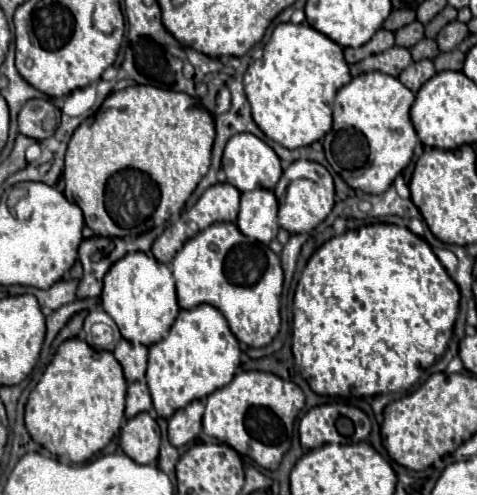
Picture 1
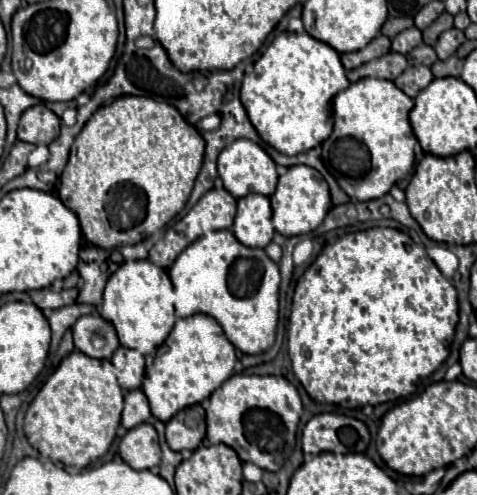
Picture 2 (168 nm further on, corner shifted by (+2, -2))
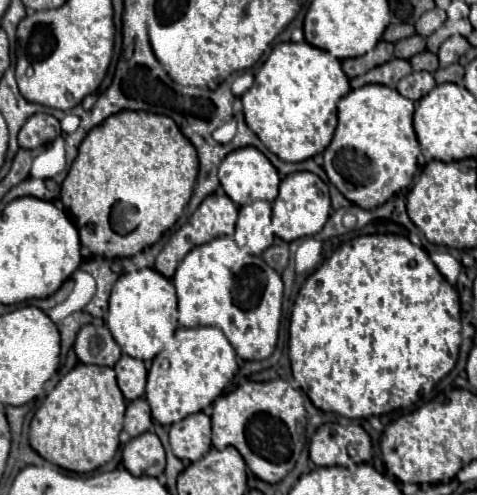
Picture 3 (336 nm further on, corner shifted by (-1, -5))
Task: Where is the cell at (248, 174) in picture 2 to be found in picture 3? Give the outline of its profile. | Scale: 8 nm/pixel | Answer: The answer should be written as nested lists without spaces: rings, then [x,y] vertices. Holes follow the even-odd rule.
[[[241,147],[241,149],[235,149],[231,151],[223,161],[221,161],[221,167],[219,167],[219,181],[221,181],[221,187],[223,191],[231,197],[231,201],[235,201],[235,205],[243,207],[255,199],[263,199],[263,201],[273,201],[279,193],[279,173],[277,169],[269,163],[269,159],[257,151],[255,147]]]

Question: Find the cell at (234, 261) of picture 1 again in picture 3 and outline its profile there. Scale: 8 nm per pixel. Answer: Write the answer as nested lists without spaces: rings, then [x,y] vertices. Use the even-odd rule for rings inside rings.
[[[221,237],[191,249],[170,280],[177,289],[183,327],[211,325],[221,329],[245,361],[261,361],[273,353],[281,323],[283,281],[261,257],[251,257],[233,239]]]

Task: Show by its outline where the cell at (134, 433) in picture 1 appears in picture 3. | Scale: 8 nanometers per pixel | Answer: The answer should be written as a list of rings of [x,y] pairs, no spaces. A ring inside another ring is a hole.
[[[141,433],[123,447],[123,465],[135,477],[157,477],[165,469],[165,449],[155,433]]]

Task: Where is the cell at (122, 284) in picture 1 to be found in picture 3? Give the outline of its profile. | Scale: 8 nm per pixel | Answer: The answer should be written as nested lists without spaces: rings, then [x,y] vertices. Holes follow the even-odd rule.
[[[141,269],[119,277],[111,291],[105,323],[121,351],[143,361],[149,377],[153,357],[165,347],[177,329],[177,295],[173,283],[155,269]]]

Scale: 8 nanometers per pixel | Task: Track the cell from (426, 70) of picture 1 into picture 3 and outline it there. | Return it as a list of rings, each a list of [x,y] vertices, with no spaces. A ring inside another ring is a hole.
[[[415,71],[415,73],[403,77],[403,79],[397,83],[397,91],[399,91],[403,97],[411,99],[411,101],[419,101],[419,99],[425,97],[433,87],[435,87],[435,79],[433,79],[433,75],[427,73],[427,71],[419,71],[419,73]]]

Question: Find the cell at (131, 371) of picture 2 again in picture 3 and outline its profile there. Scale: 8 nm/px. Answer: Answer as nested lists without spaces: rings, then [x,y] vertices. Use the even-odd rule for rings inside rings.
[[[123,355],[113,369],[117,373],[119,389],[121,389],[121,393],[125,395],[127,401],[133,401],[133,399],[139,399],[139,397],[145,395],[147,369],[145,369],[143,361]]]

